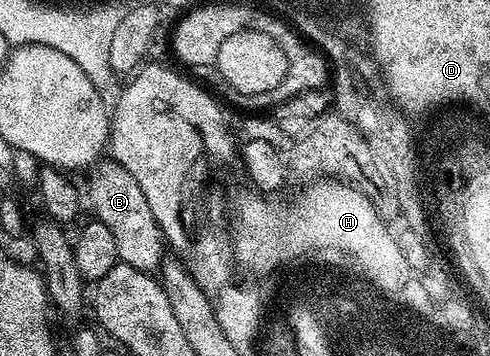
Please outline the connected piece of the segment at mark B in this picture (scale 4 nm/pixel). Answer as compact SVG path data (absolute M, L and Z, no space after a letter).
M110 158L100 159L90 169L91 181L85 188L85 196L91 199L94 219L99 220L113 234L117 246L120 264L128 264L142 272L154 273L165 259L163 232L153 218L153 210L149 210L149 202L145 202L145 194L141 186L137 186L133 176L118 162Z

